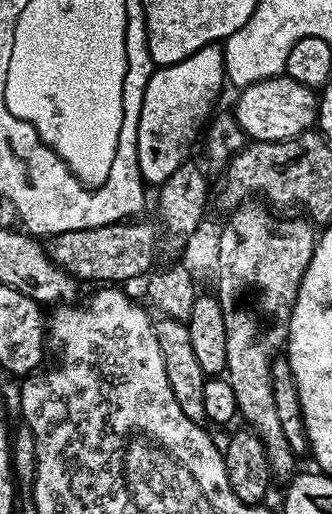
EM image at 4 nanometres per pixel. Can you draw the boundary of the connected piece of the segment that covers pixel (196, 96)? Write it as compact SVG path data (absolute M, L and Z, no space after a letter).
M208 44L195 54L183 58L174 64L160 65L151 75L143 94L143 106L137 123L137 165L141 171L141 179L146 185L159 186L179 170L179 166L190 159L189 147L193 139L198 139L203 125L210 119L214 111L213 103L221 92L221 87L226 87L225 54L217 44Z

